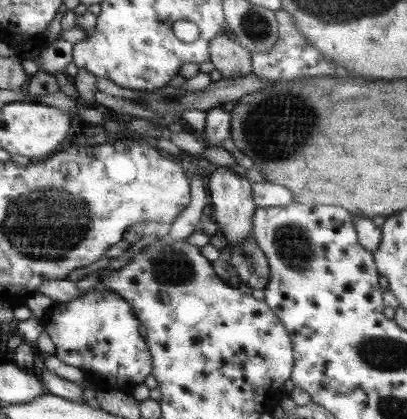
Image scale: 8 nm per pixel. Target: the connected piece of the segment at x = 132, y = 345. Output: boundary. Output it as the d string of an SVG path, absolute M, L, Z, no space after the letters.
M89 290L78 300L57 303L43 320L55 344L54 356L81 369L96 389L132 393L151 374L152 354L139 334L140 320L121 295Z

